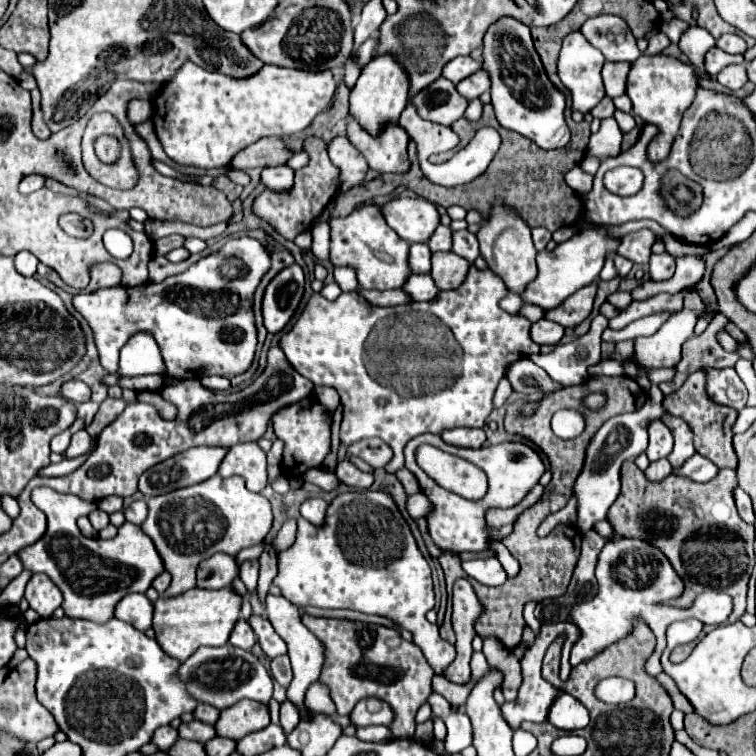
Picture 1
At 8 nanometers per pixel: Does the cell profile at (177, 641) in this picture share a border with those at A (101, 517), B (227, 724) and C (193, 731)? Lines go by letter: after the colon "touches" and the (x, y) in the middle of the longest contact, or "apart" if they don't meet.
A: apart
B: apart
C: apart

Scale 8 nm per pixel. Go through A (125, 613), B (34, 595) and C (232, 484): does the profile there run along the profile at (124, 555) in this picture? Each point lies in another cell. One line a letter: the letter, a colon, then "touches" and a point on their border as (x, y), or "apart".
A: touches (123, 597)
B: touches (54, 583)
C: touches (154, 547)

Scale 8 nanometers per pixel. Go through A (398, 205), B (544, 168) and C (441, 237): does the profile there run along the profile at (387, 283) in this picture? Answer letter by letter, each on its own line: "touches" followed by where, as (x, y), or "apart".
A: touches (391, 227)
B: touches (349, 213)
C: apart

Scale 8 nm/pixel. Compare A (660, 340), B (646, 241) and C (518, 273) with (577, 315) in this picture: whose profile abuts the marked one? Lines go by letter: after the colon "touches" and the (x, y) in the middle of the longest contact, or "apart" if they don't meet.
A: apart
B: apart
C: apart

